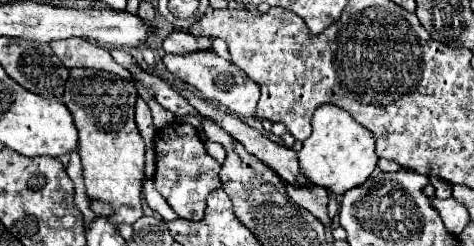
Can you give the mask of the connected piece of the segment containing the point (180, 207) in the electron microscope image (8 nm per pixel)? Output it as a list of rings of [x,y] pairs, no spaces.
[[[172,122],[156,132],[154,138],[156,150],[156,174],[154,188],[162,194],[162,198],[172,206],[172,210],[184,218],[198,222],[204,218],[206,196],[220,188],[220,164],[206,152],[198,132],[188,122]]]

